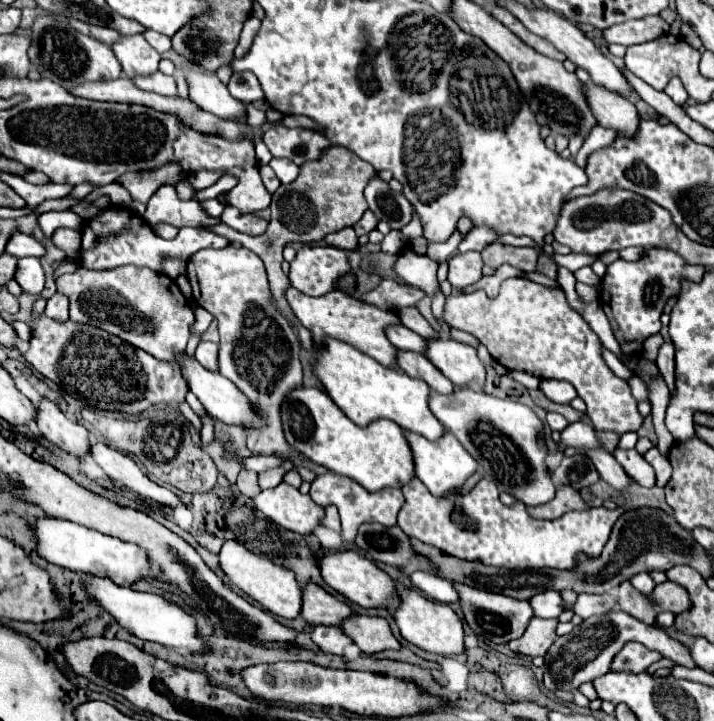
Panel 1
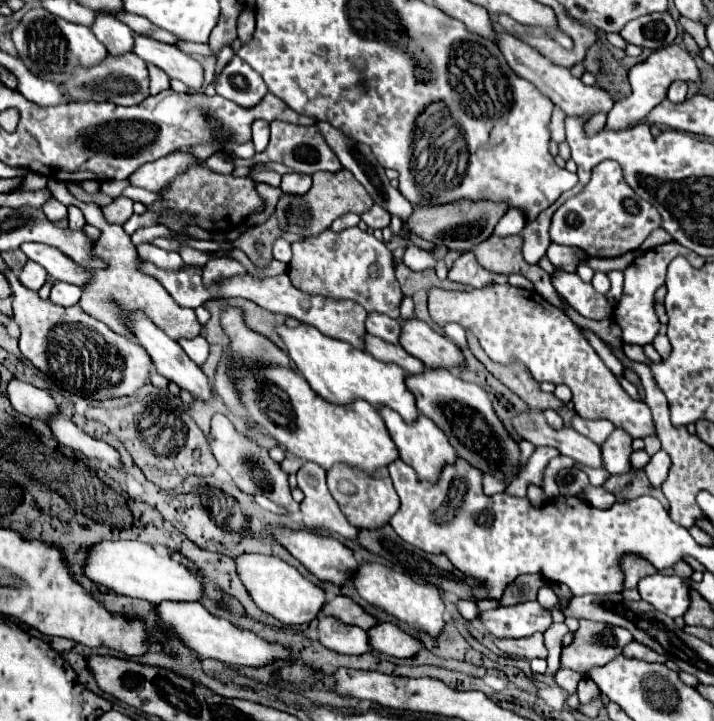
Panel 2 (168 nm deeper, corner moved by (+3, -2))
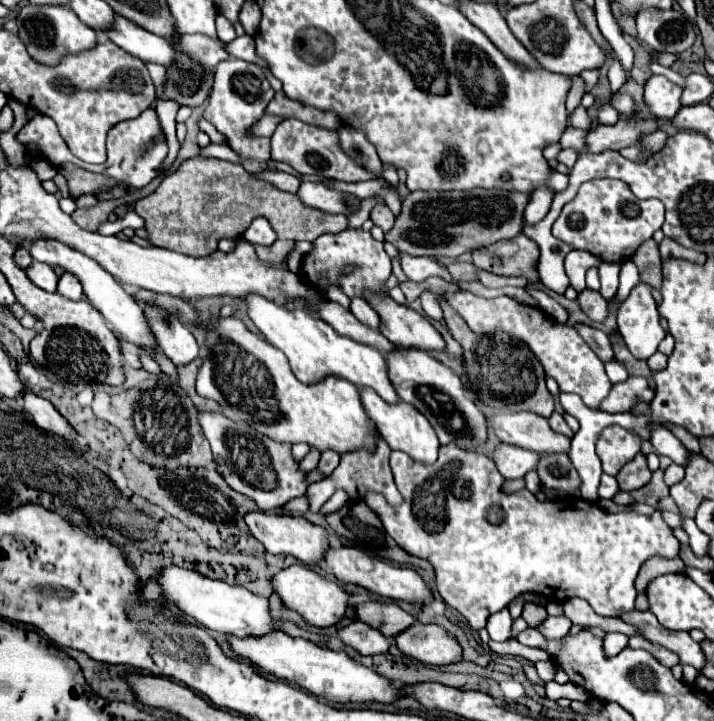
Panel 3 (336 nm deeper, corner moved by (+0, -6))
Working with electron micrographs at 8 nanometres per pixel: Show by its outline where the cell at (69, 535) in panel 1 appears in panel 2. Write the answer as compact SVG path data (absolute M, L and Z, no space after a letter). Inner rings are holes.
M118 540L118 542L100 542L88 550L88 562L84 574L114 590L116 594L144 598L150 604L160 602L200 602L204 594L202 582L188 570L184 564L170 558L166 552L154 550L150 544Z

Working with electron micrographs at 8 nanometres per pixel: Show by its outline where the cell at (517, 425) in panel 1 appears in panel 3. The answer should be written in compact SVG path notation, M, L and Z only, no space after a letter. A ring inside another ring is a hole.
M397 348L395 352L387 354L387 366L397 396L403 402L415 406L429 420L441 444L453 442L465 450L479 450L481 446L485 446L487 442L485 414L473 402L471 394L467 392L467 388L463 388L463 382L451 368L435 360L425 350L403 350L403 348Z

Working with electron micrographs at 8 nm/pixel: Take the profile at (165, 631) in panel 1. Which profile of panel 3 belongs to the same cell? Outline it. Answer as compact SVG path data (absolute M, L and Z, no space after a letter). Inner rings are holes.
M271 632L259 638L235 638L235 634L227 634L227 642L237 656L249 660L265 674L297 684L299 688L329 702L393 702L399 698L399 688L387 678L351 662L345 652L333 652L303 638L293 638L283 632Z

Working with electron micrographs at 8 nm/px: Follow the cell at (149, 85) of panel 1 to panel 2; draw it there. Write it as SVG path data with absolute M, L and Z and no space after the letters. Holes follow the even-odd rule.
M126 52L120 56L108 54L98 66L82 68L78 66L68 82L58 84L64 94L68 94L68 102L112 102L118 106L136 106L144 98L148 98L148 70L142 58Z

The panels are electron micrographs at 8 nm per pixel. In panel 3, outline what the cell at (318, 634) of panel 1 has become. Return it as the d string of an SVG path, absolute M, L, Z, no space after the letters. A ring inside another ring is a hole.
M351 622L349 626L343 626L337 630L337 636L341 638L343 644L351 646L363 656L373 656L373 654L385 654L391 646L391 642L379 632L373 630L371 626L363 622Z

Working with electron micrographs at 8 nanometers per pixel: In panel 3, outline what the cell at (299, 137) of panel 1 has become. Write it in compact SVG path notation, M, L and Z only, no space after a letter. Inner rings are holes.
M295 118L283 120L277 128L275 134L271 136L271 158L279 162L287 162L301 174L313 174L313 176L323 176L323 178L335 178L343 182L359 182L359 180L371 180L373 176L357 166L343 150L339 148L337 132L335 130L325 130L317 128L305 122L299 122Z

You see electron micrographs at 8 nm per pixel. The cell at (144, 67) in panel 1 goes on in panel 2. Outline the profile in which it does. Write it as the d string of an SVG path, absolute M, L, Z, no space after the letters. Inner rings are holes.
M96 14L96 20L90 30L110 54L132 52L132 30L128 30L128 26L124 26L124 22L120 22L112 14Z

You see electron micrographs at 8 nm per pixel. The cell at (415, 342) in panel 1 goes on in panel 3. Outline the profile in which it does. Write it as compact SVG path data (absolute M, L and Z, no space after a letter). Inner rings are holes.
M353 298L351 300L351 312L355 314L355 318L359 322L363 322L365 326L373 328L373 330L379 330L379 316L375 314L375 310L363 300L363 298Z

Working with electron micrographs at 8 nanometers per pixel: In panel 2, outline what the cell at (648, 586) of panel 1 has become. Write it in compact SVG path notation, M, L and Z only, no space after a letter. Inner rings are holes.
M658 572L646 576L638 584L638 592L642 600L656 606L656 610L670 618L684 616L690 608L690 584L676 574L666 576Z

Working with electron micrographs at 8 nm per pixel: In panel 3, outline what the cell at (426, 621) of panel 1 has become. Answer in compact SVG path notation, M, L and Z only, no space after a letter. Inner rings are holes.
M331 548L325 554L325 564L333 570L337 580L341 580L343 584L363 586L365 590L369 590L373 594L379 594L383 598L391 598L395 602L407 602L407 604L415 604L415 606L425 606L433 598L431 588L423 582L423 578L415 570L391 566L391 564L383 562L383 560L371 558L367 552L357 550L357 548Z

